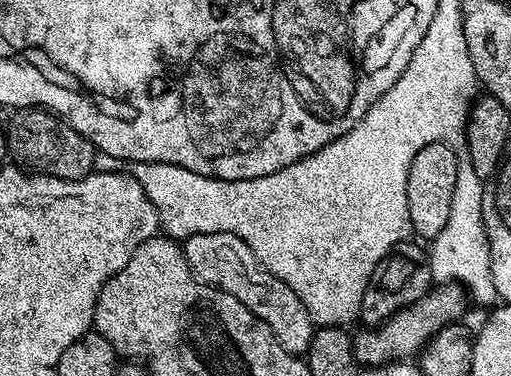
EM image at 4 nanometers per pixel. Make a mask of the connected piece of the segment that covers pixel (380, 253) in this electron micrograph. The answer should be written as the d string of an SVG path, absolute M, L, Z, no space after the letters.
M476 74L473 77L400 77L373 104L372 108L365 113L360 123L352 131L346 132L332 143L326 144L320 151L314 152L312 155L306 156L304 159L300 159L272 175L264 175L256 179L225 181L219 177L196 175L196 171L188 171L184 167L176 167L172 163L156 163L155 161L131 161L128 165L128 172L132 179L136 179L136 183L140 183L140 187L144 187L144 193L148 195L148 199L152 199L152 207L156 207L158 224L165 236L171 239L185 239L197 233L231 233L240 239L244 239L244 243L248 243L248 247L252 247L252 255L256 255L256 259L261 265L269 273L276 275L276 279L280 279L285 285L292 287L292 291L296 291L300 303L304 303L304 307L314 321L315 326L337 325L346 327L349 326L348 323L353 317L355 320L361 314L364 291L368 287L374 269L382 264L399 242L407 240L413 232L411 215L408 214L407 195L408 170L412 165L412 160L416 159L416 155L428 144L444 142L453 149L455 154L461 156L459 164L468 164L468 167L472 167L469 156L464 155L467 152L466 127L479 87Z

